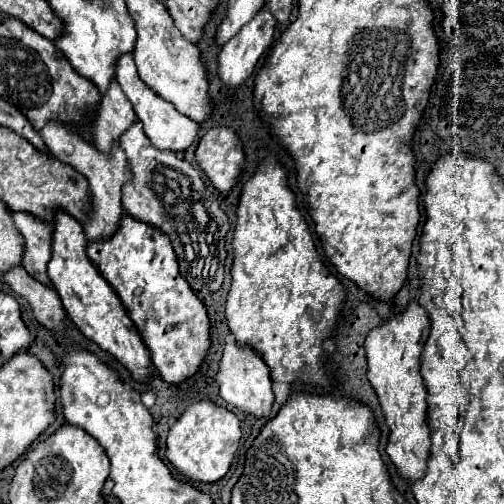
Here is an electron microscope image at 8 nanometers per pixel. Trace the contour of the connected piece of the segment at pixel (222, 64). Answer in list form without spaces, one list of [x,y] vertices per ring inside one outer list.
[[[263,7],[247,27],[241,27],[239,35],[223,45],[219,55],[219,77],[225,85],[239,85],[253,73],[261,53],[273,43],[275,25],[277,19]]]

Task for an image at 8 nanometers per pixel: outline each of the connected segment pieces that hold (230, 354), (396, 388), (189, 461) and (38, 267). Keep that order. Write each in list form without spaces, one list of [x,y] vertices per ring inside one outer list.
[[[227,337],[225,353],[223,353],[223,359],[219,363],[217,383],[219,383],[221,397],[225,403],[229,403],[229,405],[233,405],[245,413],[251,413],[255,417],[269,417],[271,415],[275,395],[271,389],[269,367],[265,365],[265,361],[255,351],[239,347],[233,337]]]
[[[411,303],[403,313],[373,329],[367,335],[367,379],[373,385],[385,423],[389,427],[389,443],[385,447],[397,473],[407,481],[423,479],[427,471],[427,457],[431,447],[427,423],[427,389],[421,377],[421,351],[429,335],[429,317],[419,303]]]
[[[197,401],[189,405],[167,435],[167,459],[187,479],[215,483],[229,471],[239,449],[241,425],[239,419],[211,401]]]
[[[13,213],[15,227],[25,239],[25,271],[43,285],[51,285],[47,275],[47,263],[51,259],[51,231],[53,225],[41,223],[29,213]]]

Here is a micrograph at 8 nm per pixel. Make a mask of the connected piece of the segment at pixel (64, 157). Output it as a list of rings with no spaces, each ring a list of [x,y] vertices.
[[[47,123],[39,135],[43,137],[43,141],[47,143],[49,151],[63,163],[71,165],[75,171],[79,171],[81,175],[87,177],[89,181],[89,189],[91,189],[91,199],[93,199],[93,209],[89,213],[89,219],[85,221],[83,229],[87,235],[87,241],[91,239],[103,239],[103,235],[111,235],[111,231],[115,231],[115,227],[119,227],[119,219],[123,215],[123,207],[121,207],[121,187],[123,183],[127,183],[127,179],[131,179],[131,171],[127,167],[127,159],[125,153],[121,149],[121,145],[117,143],[111,151],[111,155],[103,155],[101,151],[97,151],[91,143],[87,143],[85,139],[81,139],[71,125],[63,125],[63,123]]]

